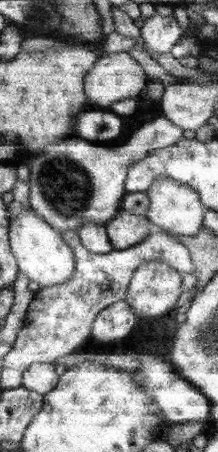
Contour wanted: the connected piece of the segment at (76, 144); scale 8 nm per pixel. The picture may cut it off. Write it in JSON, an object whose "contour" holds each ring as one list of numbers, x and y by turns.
{"contour":[[159,114,152,121,141,124,124,145,110,146,108,144,95,144,84,139,66,139,46,147,40,155,25,160,31,173,28,182,30,186,28,200,30,207,42,219,45,219,46,223,53,225,60,232,77,231,84,222,106,225,121,210,123,197,128,192,125,183,128,179,129,167,135,161,144,159,150,152,174,146,178,141,181,141,184,136,184,129,176,126,170,118]]}

